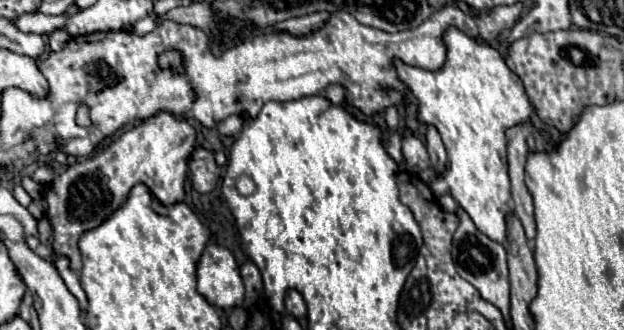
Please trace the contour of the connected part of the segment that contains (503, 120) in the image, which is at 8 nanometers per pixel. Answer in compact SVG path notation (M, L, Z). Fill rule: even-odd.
M448 28L444 32L444 42L448 48L448 60L442 70L428 72L414 66L406 66L402 62L394 62L400 80L408 86L410 94L418 100L418 116L426 124L434 124L442 136L442 142L448 152L448 164L452 168L452 174L444 174L438 182L438 190L434 190L436 196L450 194L460 206L466 210L466 214L472 218L476 228L486 234L490 240L504 244L506 242L506 218L512 214L512 200L510 200L510 178L506 168L506 146L508 136L506 130L528 124L532 116L536 114L536 108L532 100L528 98L522 80L506 66L504 58L498 50L480 44L472 38L468 38L458 28Z

